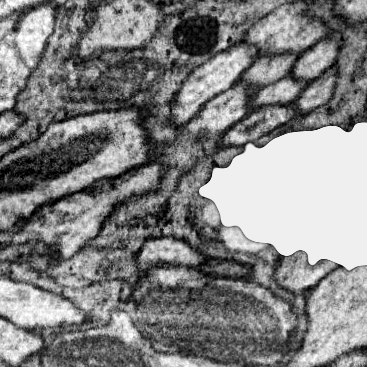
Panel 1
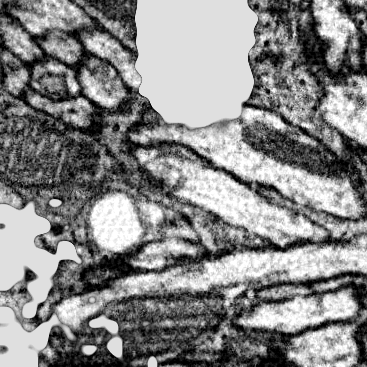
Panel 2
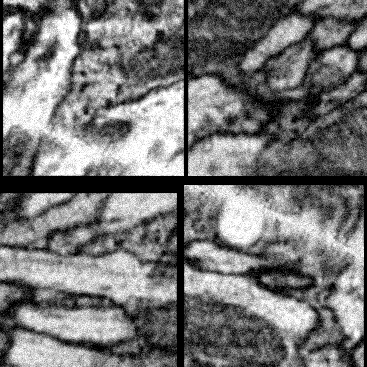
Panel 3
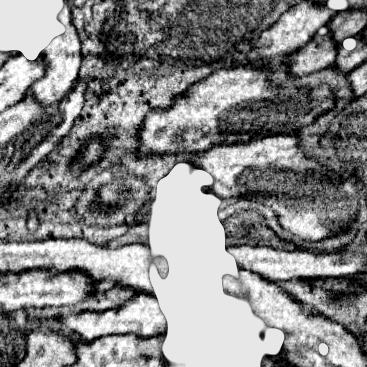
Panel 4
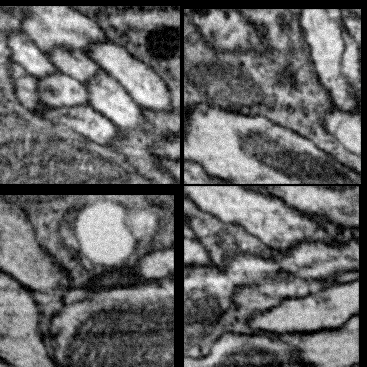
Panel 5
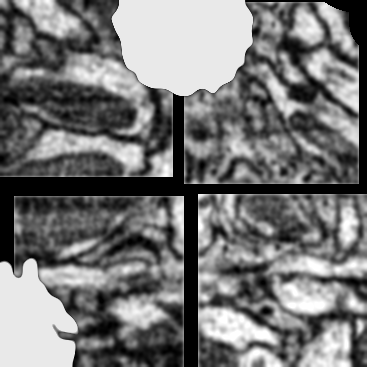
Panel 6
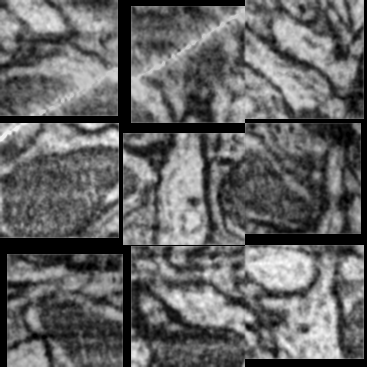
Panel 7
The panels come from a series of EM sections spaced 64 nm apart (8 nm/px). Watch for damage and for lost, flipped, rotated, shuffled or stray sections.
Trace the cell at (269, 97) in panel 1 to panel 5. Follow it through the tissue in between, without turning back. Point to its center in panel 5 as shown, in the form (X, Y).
(60, 91)

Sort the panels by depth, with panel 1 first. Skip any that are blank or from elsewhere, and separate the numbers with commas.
1, 5, 2, 3, 4, 6, 7

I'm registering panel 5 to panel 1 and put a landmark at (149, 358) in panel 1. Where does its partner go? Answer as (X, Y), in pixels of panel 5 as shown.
(209, 360)

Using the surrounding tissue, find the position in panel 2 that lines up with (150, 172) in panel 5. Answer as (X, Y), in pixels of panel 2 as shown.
(154, 166)

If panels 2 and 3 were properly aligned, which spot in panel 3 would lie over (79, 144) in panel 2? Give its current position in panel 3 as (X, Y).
(297, 137)

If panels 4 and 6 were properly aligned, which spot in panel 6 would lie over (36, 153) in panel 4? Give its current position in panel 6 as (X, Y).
(322, 154)

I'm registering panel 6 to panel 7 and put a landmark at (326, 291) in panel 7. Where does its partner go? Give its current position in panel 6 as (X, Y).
(338, 313)

